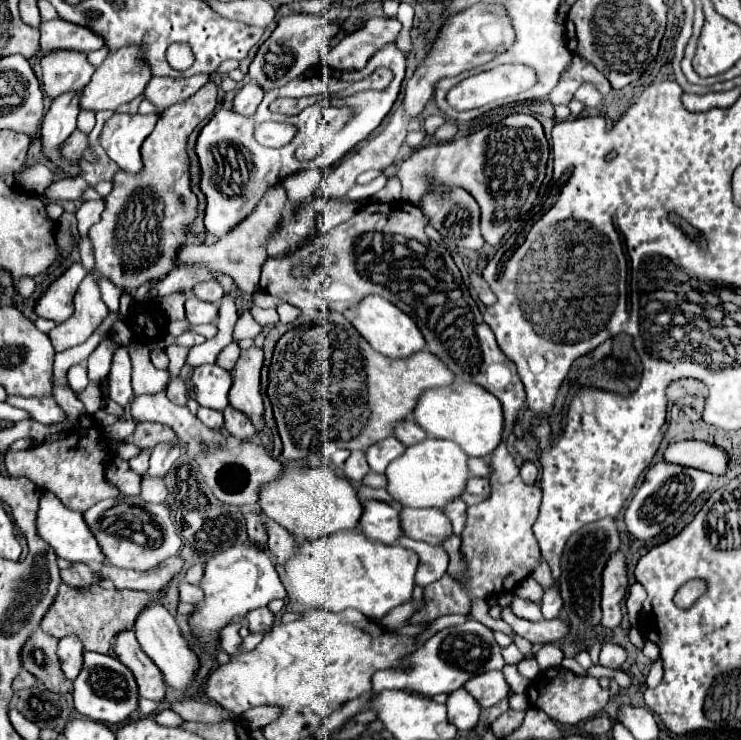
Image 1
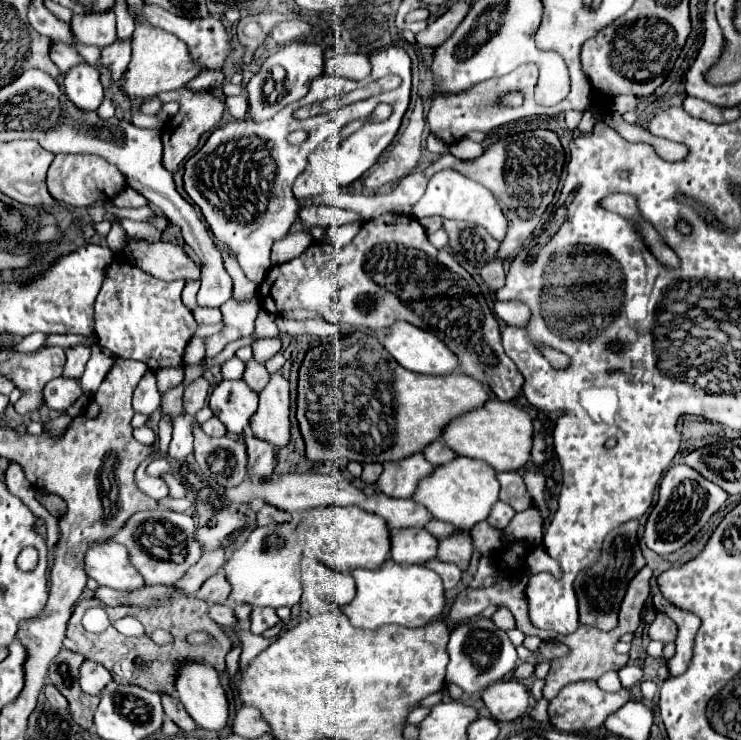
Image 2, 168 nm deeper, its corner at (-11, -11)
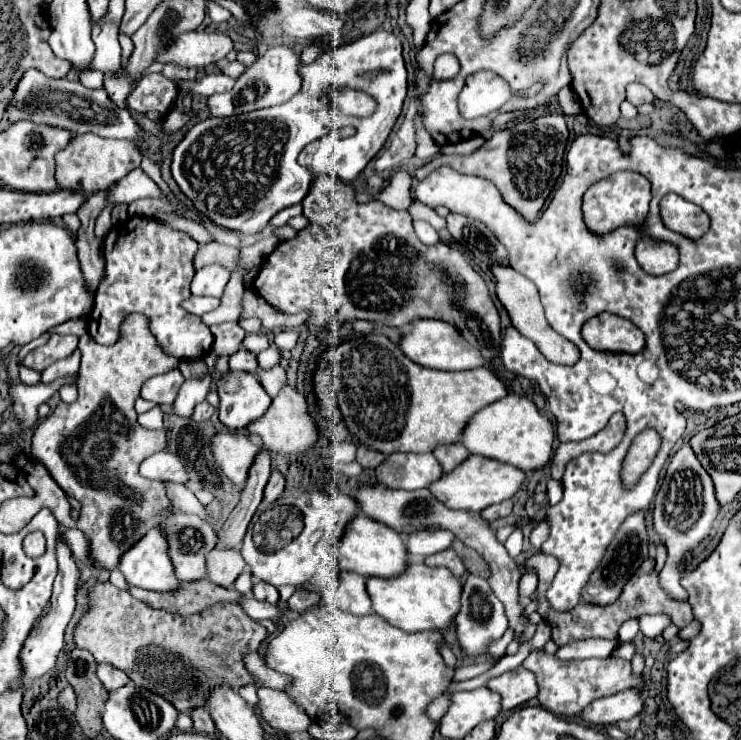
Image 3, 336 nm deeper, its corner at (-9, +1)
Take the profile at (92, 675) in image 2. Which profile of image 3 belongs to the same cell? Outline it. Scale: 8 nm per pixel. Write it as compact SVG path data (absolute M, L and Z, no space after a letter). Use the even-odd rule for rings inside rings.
M99 664L99 666L97 666L97 676L99 676L99 680L103 682L103 686L105 686L109 692L113 692L113 690L129 684L129 676L127 676L125 672L109 666L109 664Z

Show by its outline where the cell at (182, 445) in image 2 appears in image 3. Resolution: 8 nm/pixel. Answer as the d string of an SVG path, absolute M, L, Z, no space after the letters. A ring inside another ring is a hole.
M209 352L205 358L205 364L207 364L207 374L203 378L187 378L177 394L177 400L175 400L175 414L179 416L185 416L189 418L193 414L193 408L195 404L203 402L209 394L209 388L211 388L211 380L213 380L213 372L215 372L215 360L217 356L213 352Z

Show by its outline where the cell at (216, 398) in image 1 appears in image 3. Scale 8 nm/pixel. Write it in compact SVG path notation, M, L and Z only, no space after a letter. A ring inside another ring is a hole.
M227 372L217 384L217 392L221 398L219 420L229 430L247 428L247 424L261 418L271 404L271 396L261 382L247 372Z

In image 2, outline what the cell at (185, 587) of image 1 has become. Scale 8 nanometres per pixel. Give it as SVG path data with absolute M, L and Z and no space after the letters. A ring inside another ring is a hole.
M211 604L209 606L209 616L211 616L211 620L215 620L221 626L237 624L237 618L235 618L233 610L229 606L225 606L225 604Z

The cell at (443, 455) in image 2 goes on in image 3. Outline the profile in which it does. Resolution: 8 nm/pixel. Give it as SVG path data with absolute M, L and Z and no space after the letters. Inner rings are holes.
M447 444L435 448L435 458L443 466L445 472L451 472L451 468L457 468L457 464L465 462L469 458L469 450L463 444Z

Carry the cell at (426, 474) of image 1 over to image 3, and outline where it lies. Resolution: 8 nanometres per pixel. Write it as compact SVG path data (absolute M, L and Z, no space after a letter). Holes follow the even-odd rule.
M469 456L459 468L455 468L451 474L443 474L437 482L429 486L429 490L447 506L453 510L471 510L479 514L483 508L491 504L499 504L503 500L513 498L519 488L525 482L525 472L517 470L509 464L485 458L485 456Z

